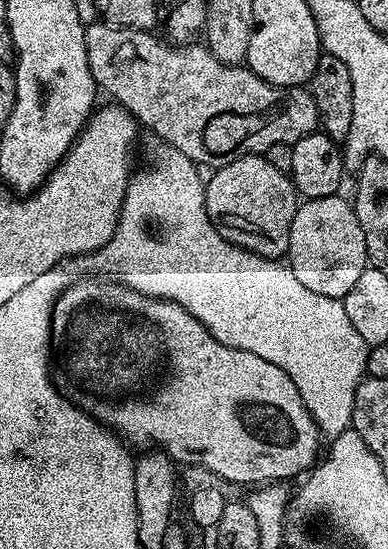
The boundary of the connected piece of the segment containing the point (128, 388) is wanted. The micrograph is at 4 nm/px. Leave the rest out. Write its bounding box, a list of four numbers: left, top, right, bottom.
[51,276,321,484]

